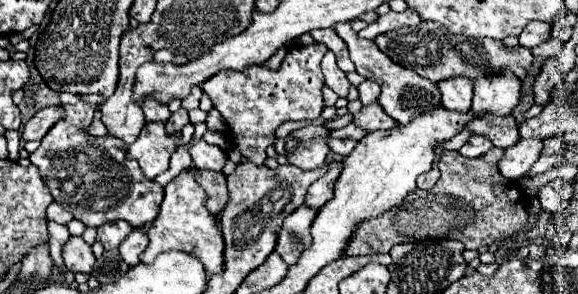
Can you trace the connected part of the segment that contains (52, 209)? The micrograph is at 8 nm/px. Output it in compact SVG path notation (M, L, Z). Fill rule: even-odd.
M52 203L50 207L48 207L48 219L50 221L56 221L56 223L68 223L70 219L74 219L74 217L70 217L70 213L66 213L58 203Z

